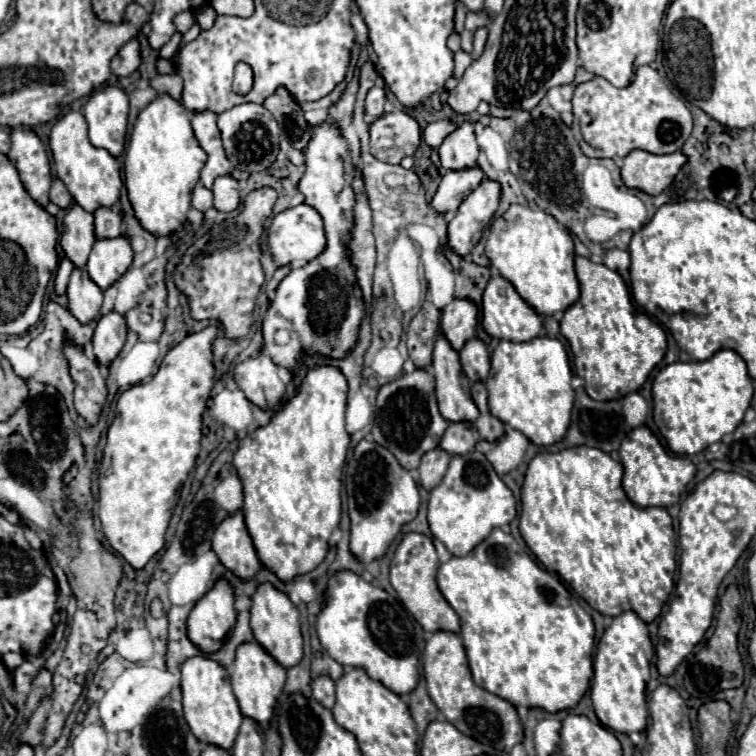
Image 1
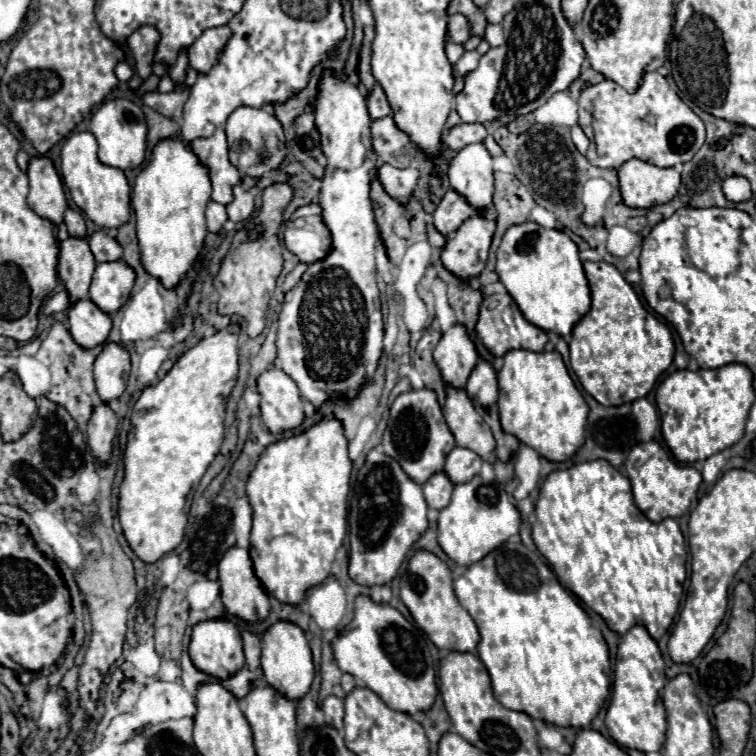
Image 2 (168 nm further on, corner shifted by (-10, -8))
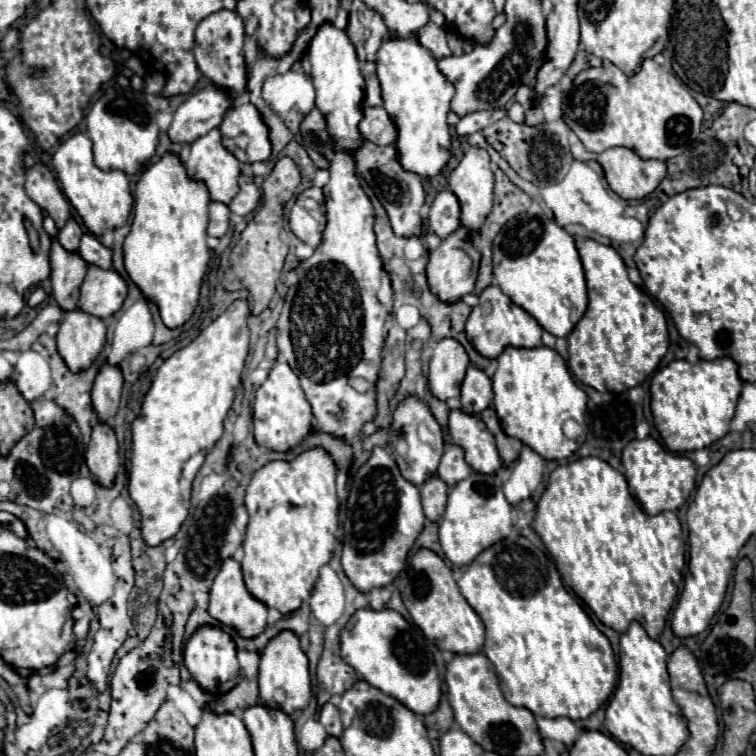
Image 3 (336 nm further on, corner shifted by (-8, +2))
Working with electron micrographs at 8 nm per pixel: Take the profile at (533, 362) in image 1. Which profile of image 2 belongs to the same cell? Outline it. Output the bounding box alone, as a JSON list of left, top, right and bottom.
[498,350,588,462]

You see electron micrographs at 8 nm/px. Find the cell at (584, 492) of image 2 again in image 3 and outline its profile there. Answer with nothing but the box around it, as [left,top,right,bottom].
[532,456,684,640]

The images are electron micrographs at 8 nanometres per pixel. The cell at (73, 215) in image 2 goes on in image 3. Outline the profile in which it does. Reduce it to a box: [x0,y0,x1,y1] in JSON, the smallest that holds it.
[58,218,82,252]

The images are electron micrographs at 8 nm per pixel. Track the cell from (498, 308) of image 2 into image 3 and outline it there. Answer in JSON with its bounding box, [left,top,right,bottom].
[466,286,542,358]

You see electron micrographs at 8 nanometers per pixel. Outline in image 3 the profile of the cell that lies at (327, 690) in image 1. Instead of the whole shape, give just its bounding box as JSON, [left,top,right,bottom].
[320,704,342,738]

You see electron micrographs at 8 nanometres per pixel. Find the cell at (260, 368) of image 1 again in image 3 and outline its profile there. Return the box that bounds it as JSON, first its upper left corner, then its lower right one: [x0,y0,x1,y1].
[254,362,312,452]

